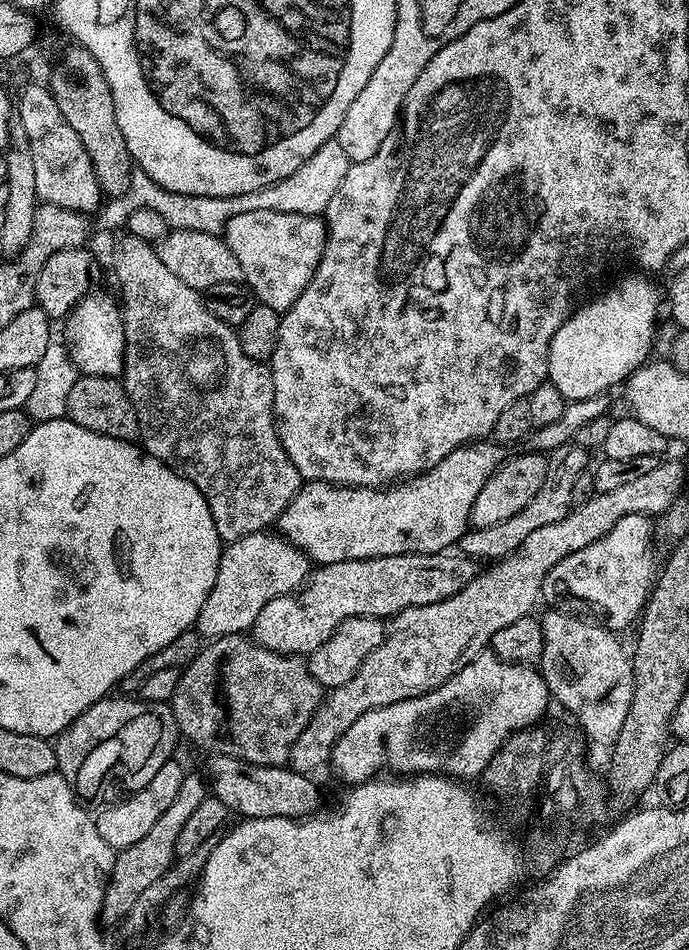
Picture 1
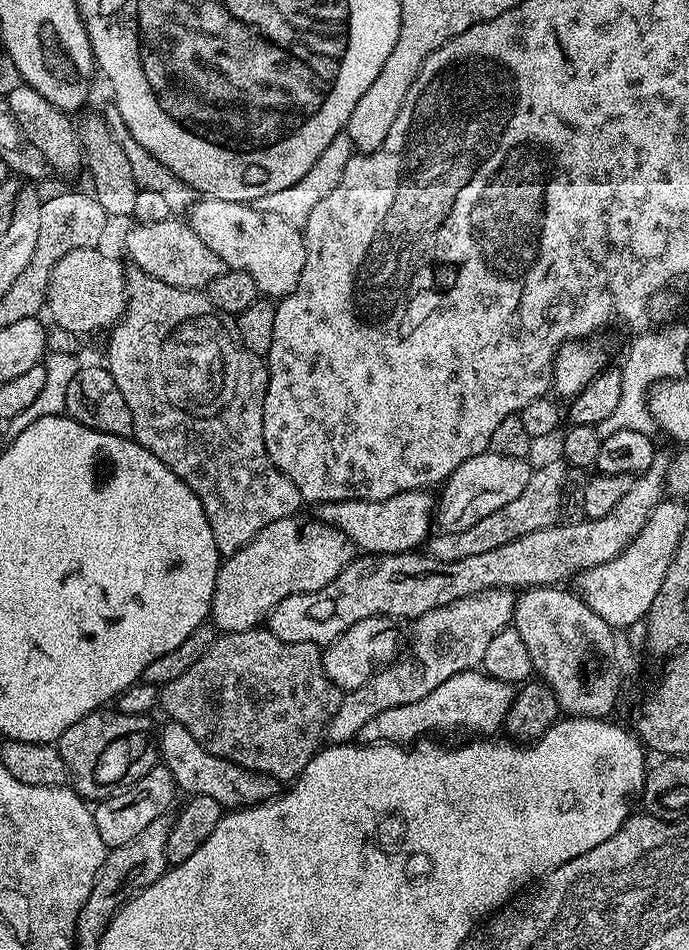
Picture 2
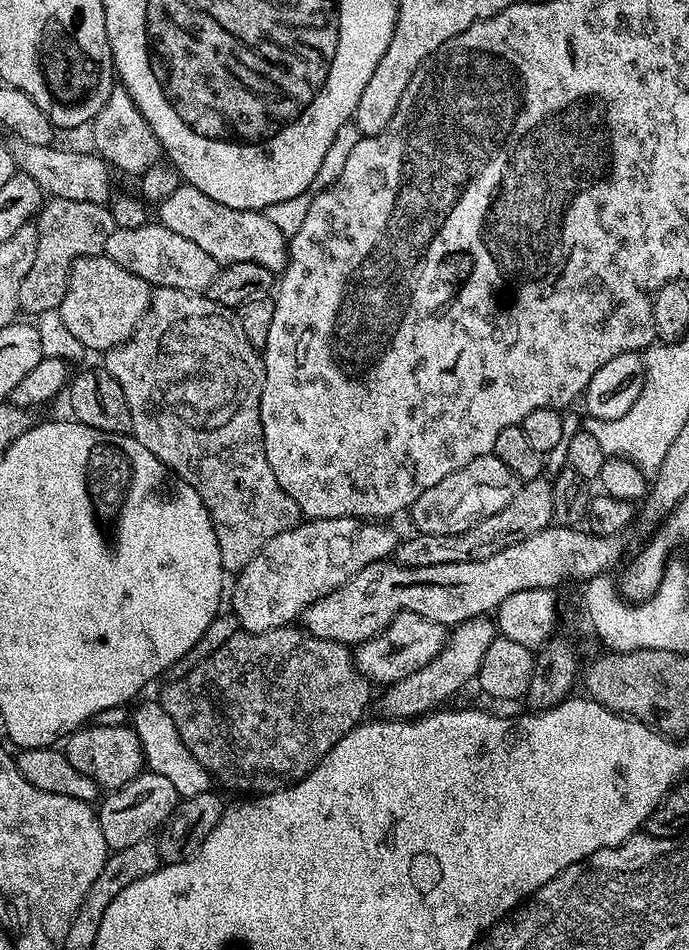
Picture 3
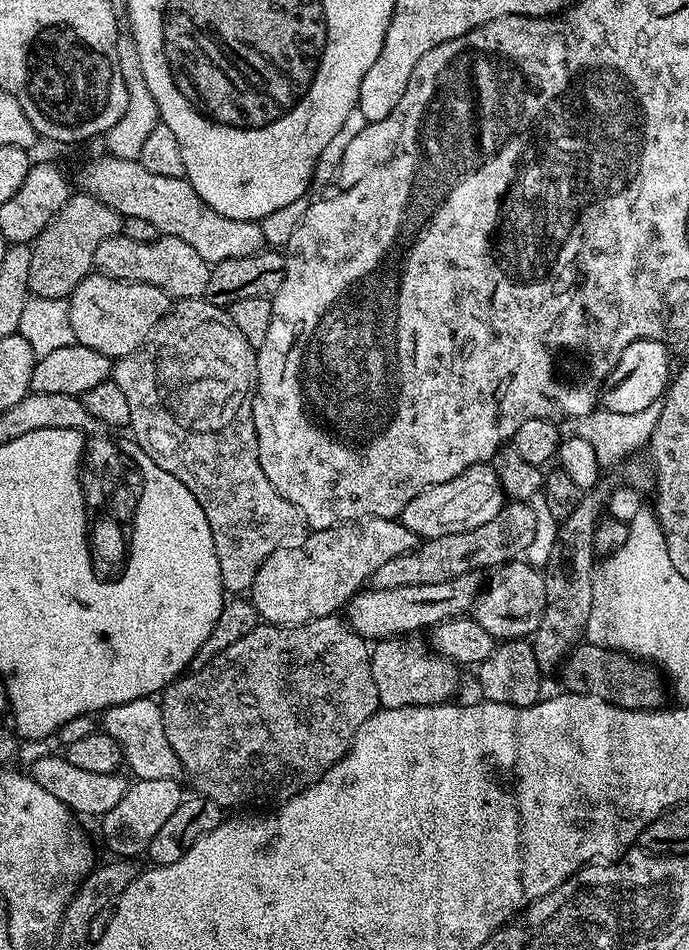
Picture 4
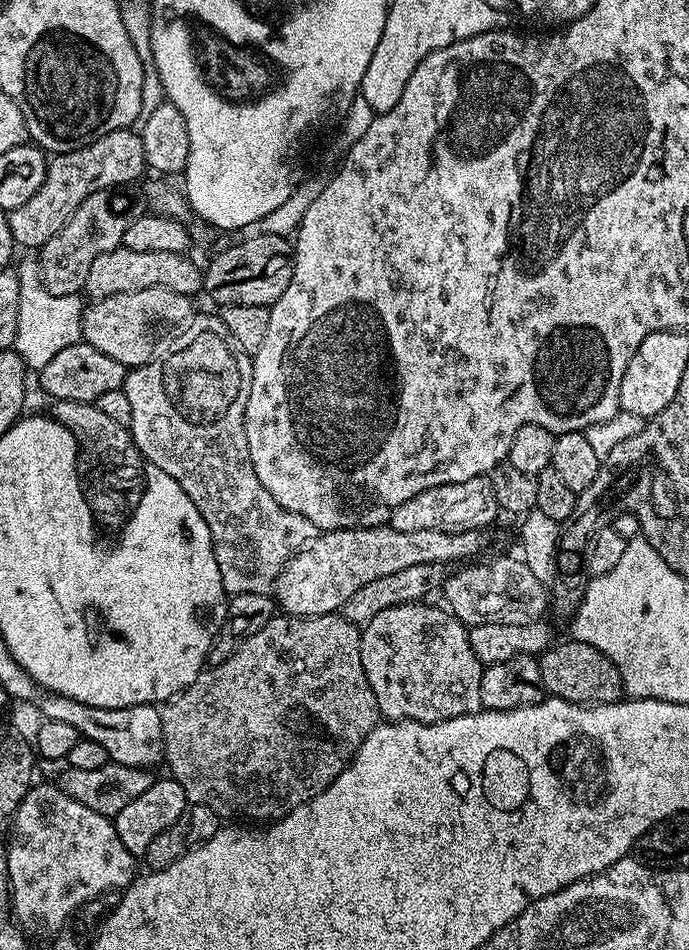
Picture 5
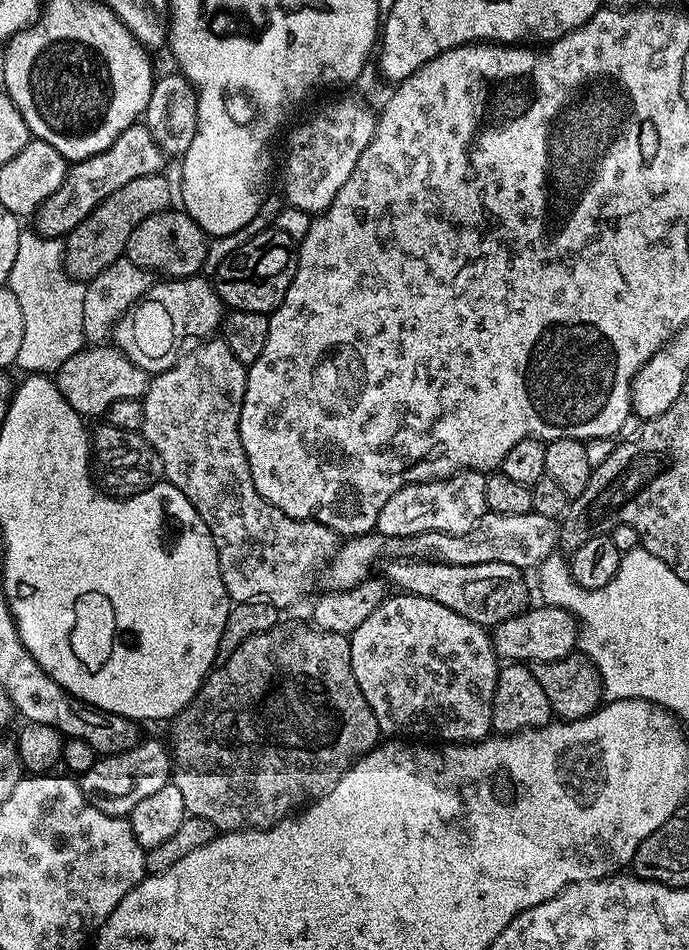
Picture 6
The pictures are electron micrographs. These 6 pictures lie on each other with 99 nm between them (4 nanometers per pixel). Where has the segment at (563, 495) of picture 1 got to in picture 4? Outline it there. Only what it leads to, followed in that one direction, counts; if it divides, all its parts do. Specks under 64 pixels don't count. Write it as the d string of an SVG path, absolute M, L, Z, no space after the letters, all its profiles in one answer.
M508 502L502 510L498 510L498 514L494 514L494 518L490 518L490 522L474 526L474 530L462 530L462 534L446 534L442 538L417 543L412 551L398 554L398 558L390 558L390 562L378 566L370 581L371 587L397 588L411 584L433 584L471 572L479 573L480 568L495 570L502 564L523 557L529 546L538 540L536 531L540 528L540 520L532 507L528 502Z

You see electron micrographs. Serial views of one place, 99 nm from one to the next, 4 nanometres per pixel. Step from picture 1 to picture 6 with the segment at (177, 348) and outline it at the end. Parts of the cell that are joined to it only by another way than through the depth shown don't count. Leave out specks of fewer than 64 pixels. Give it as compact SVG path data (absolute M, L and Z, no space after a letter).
M208 338L201 344L204 345L200 348L200 360L195 360L194 357L188 356L185 358L184 364L180 364L180 362L173 363L172 367L167 368L165 372L155 373L149 379L148 388L145 389L142 397L144 406L142 435L148 441L150 447L158 454L158 458L164 467L163 475L166 477L167 483L174 485L178 490L182 490L182 494L186 494L186 498L192 503L194 510L198 510L202 522L206 522L206 526L214 538L214 546L218 550L218 566L222 570L222 582L228 591L229 601L241 604L251 600L266 600L268 603L273 604L277 610L284 610L287 604L292 604L299 598L300 591L304 588L304 579L307 578L308 571L315 564L321 563L320 565L323 565L336 551L338 536L337 533L330 531L324 524L319 524L316 520L295 520L286 514L282 514L282 510L278 510L273 504L266 502L266 498L262 498L262 494L258 494L258 490L254 486L254 478L250 474L250 462L246 458L246 450L242 446L242 438L240 437L240 411L242 410L244 391L248 381L245 365L240 364L238 358L234 358L234 354L230 354L230 350L223 338Z

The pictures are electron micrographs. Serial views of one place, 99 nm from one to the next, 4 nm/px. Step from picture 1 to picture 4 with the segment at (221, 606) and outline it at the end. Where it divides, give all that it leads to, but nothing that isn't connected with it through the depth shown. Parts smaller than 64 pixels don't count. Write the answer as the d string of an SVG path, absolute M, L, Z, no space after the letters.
M369 518L339 524L337 528L309 531L296 543L274 550L254 578L250 599L263 623L307 624L310 620L339 613L371 581L378 566L390 562L390 558L398 558L398 554L412 551L418 538L406 530L399 519Z

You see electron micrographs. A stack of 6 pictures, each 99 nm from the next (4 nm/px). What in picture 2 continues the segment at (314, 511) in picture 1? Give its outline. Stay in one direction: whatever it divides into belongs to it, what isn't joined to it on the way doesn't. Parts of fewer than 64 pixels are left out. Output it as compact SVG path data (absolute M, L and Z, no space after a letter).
M423 488L394 494L385 500L341 500L339 504L322 504L318 512L323 523L333 524L342 530L342 534L346 534L346 538L350 538L364 554L391 554L419 549L429 539L433 531L431 528L434 528L434 496Z

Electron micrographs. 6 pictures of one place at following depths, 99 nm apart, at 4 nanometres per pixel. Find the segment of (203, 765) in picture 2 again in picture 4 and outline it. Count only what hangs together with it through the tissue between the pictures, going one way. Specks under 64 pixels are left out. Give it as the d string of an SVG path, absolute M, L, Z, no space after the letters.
M143 696L137 700L122 702L118 706L104 709L102 731L110 738L114 738L114 742L118 742L124 755L124 764L129 768L127 771L136 780L181 779L182 769L178 762L178 754L174 754L174 746L170 746L166 738L166 726L162 726L162 710L155 699Z

